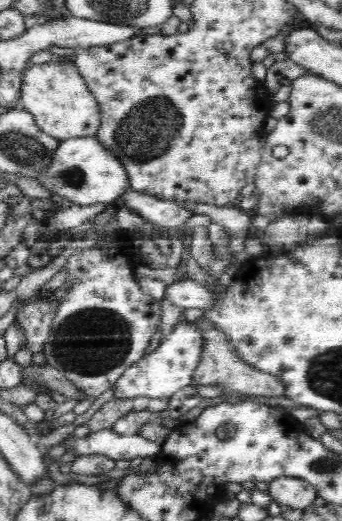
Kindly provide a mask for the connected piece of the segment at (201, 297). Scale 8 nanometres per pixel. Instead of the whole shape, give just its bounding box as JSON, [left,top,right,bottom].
[162,278,211,310]

